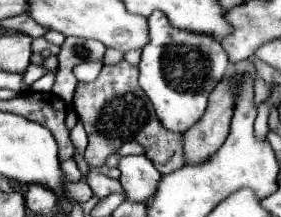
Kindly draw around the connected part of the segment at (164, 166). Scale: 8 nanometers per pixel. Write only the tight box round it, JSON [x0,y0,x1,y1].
[73,61,185,175]

